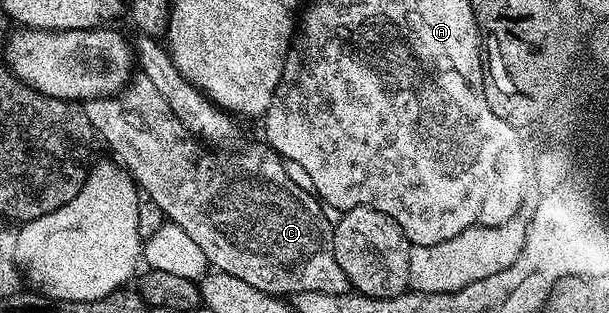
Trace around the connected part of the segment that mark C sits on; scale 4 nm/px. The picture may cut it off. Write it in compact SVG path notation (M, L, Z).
M142 75L134 76L119 93L109 97L97 97L93 101L84 102L83 108L87 119L91 119L91 127L99 134L100 140L101 137L105 140L106 147L114 153L112 156L120 162L125 172L132 177L133 182L137 184L138 190L144 196L146 193L169 216L166 218L172 224L183 227L183 231L187 235L191 235L192 241L199 246L199 251L203 251L206 262L216 272L235 275L235 279L243 279L243 283L251 283L251 287L259 287L259 291L274 295L292 295L303 291L323 291L327 295L339 295L340 293L350 292L351 286L347 275L343 271L343 267L339 267L339 263L335 259L333 229L331 228L331 221L325 218L326 210L323 208L322 202L310 190L295 187L295 183L291 183L291 175L287 175L285 170L285 161L274 149L269 148L268 144L265 144L261 149L249 149L249 153L242 154L242 158L232 160L231 163L220 164L207 151L205 153L197 153L198 138L193 136L187 127L176 118L176 115L172 113L171 107L168 106L167 99L155 89L154 84L149 79Z

